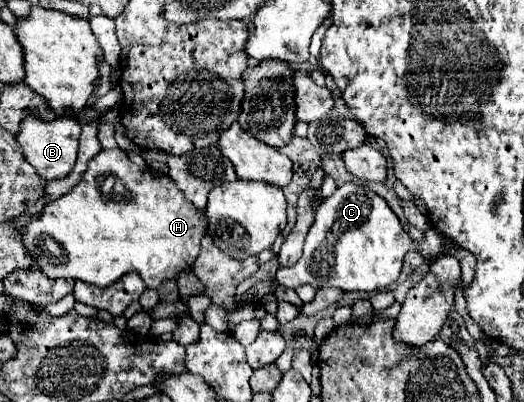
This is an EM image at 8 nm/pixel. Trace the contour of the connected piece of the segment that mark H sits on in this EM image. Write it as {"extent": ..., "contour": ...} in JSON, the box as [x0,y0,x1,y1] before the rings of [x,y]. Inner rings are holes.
{"extent":[25,149,209,289],"contour":[[[103,149],[97,157],[93,157],[93,159],[89,161],[89,169],[87,169],[87,173],[83,175],[83,181],[81,181],[79,185],[75,185],[69,193],[65,193],[65,195],[61,195],[59,199],[51,201],[51,203],[45,207],[43,215],[37,217],[35,221],[31,221],[31,223],[27,225],[25,247],[27,247],[29,255],[35,259],[35,265],[37,265],[47,277],[51,277],[51,279],[75,279],[75,281],[85,281],[85,283],[97,285],[97,287],[109,287],[109,285],[113,285],[115,281],[119,281],[123,275],[135,271],[135,273],[139,273],[139,277],[145,281],[147,287],[159,289],[165,281],[175,281],[177,275],[179,275],[183,269],[193,267],[193,261],[197,259],[197,255],[199,255],[199,251],[201,251],[201,237],[207,235],[207,225],[209,225],[209,221],[207,221],[205,211],[197,209],[191,201],[187,201],[185,195],[181,193],[181,189],[177,189],[177,185],[173,183],[173,179],[171,179],[169,175],[153,173],[153,171],[149,171],[147,167],[135,165],[135,163],[127,157],[127,153],[125,153],[123,149],[109,149],[109,151]]]}

